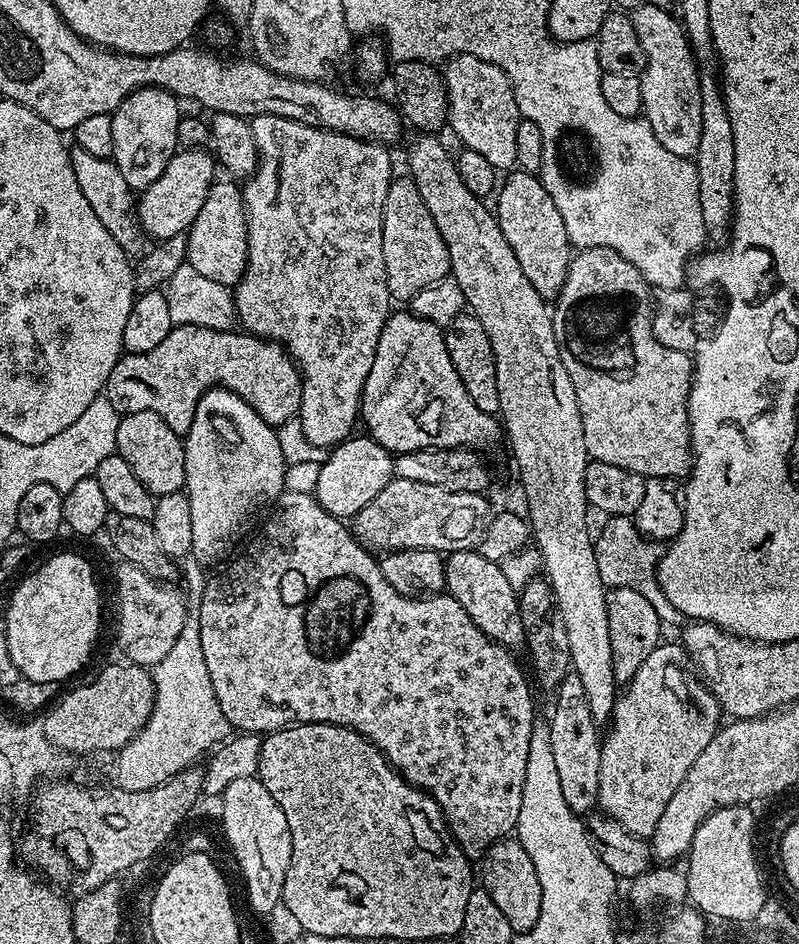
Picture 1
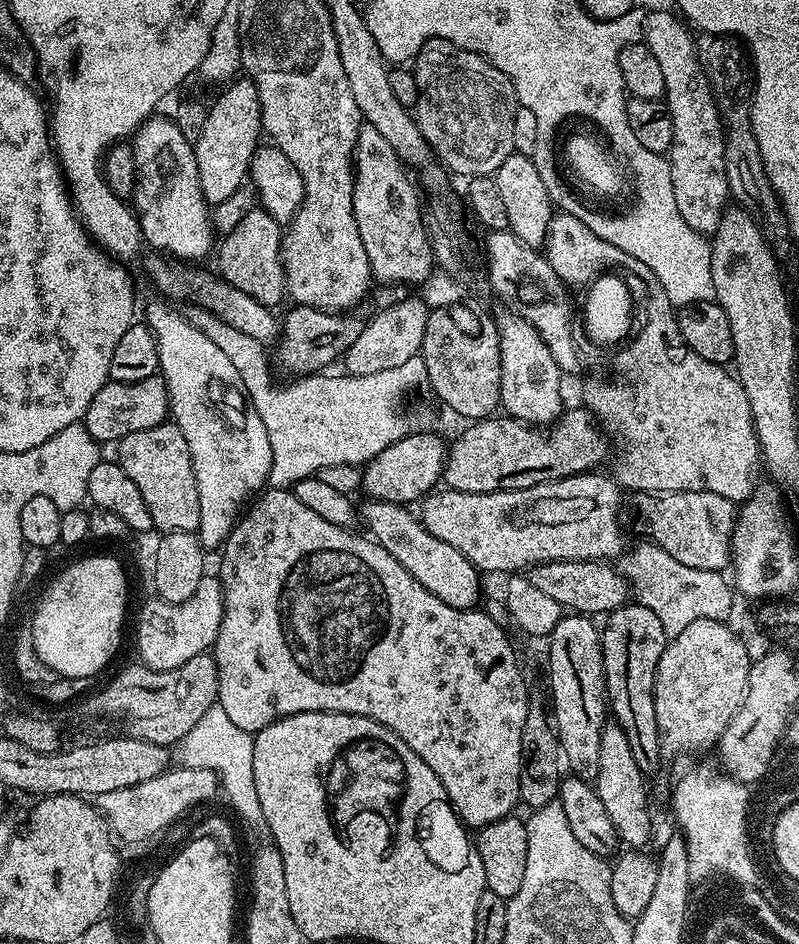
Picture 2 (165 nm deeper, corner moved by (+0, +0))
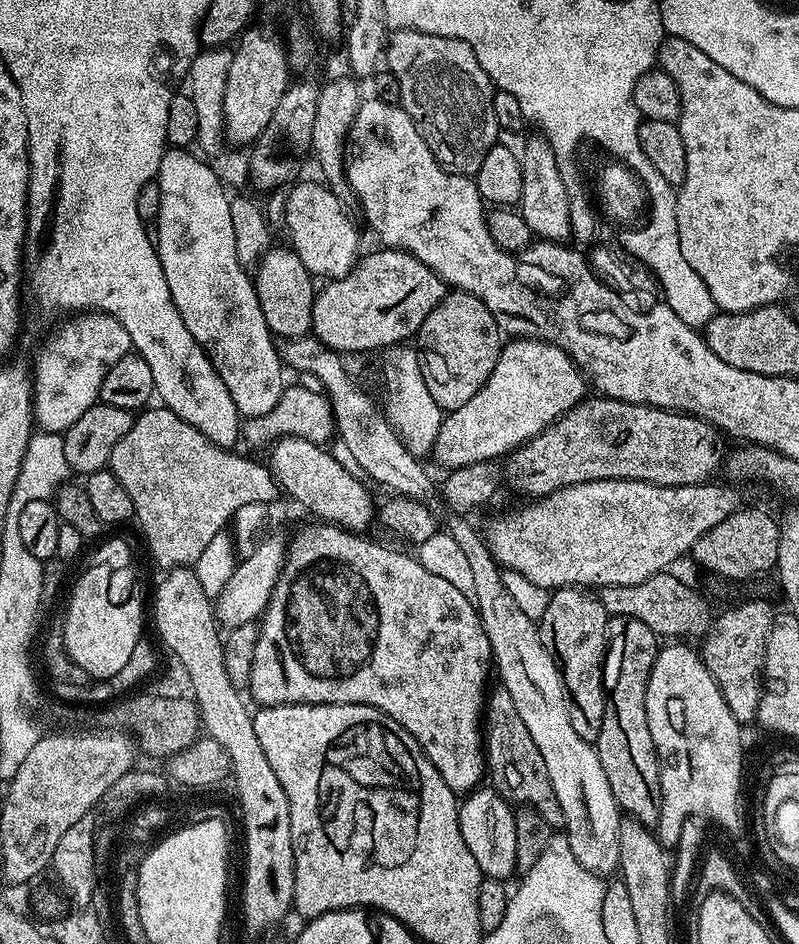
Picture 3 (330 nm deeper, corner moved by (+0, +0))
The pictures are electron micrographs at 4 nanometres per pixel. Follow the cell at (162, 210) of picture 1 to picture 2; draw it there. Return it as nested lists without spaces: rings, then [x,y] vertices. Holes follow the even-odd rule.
[[[236,78],[225,88],[228,89],[216,101],[211,101],[206,127],[194,141],[198,182],[202,186],[204,199],[212,206],[224,202],[239,188],[245,187],[250,176],[252,156],[262,140],[260,103],[255,84],[247,78]]]

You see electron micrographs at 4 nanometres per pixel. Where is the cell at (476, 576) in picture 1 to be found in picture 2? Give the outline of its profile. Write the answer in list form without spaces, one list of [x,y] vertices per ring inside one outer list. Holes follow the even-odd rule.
[[[373,499],[367,503],[358,512],[362,524],[364,520],[368,527],[367,535],[381,544],[394,562],[401,564],[413,578],[422,582],[430,594],[442,598],[446,606],[455,608],[476,608],[481,603],[482,573],[472,565],[470,558],[466,558],[466,554],[462,554],[462,550],[454,550],[454,546],[450,546],[450,542],[442,542],[442,538],[434,538],[434,534],[430,534],[430,530],[420,523],[417,513],[405,505]]]

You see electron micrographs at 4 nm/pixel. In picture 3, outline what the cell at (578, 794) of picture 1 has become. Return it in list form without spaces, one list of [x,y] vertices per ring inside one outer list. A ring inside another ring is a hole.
[[[579,587],[555,589],[549,595],[546,614],[539,620],[540,637],[556,659],[568,691],[570,723],[584,740],[595,742],[602,730],[604,717],[604,657],[608,651],[608,621],[602,602]]]

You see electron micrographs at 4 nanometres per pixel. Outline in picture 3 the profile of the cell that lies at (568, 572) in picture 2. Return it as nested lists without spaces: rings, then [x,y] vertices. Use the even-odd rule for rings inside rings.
[[[668,570],[651,576],[646,582],[638,582],[634,586],[606,586],[600,588],[598,598],[607,610],[609,617],[625,616],[638,618],[638,622],[646,622],[650,630],[654,630],[660,638],[688,638],[692,635],[703,637],[713,627],[714,612],[708,600],[691,583],[684,583]]]

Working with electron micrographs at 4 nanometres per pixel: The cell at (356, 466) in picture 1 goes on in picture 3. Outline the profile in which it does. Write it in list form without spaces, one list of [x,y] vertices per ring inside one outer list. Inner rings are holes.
[[[527,338],[509,339],[501,347],[498,362],[482,390],[466,406],[458,406],[445,415],[431,459],[436,459],[444,470],[474,466],[474,462],[499,461],[527,440],[542,434],[542,430],[585,399],[584,388],[584,373],[556,344]]]

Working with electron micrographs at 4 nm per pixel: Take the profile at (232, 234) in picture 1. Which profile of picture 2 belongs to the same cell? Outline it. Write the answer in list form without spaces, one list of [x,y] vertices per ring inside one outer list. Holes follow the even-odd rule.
[[[256,206],[252,209],[252,211],[248,212],[244,218],[242,218],[241,222],[238,223],[238,226],[235,226],[234,230],[231,230],[227,236],[223,237],[219,241],[218,244],[218,252],[220,248],[220,277],[219,279],[223,281],[223,283],[228,284],[232,288],[237,288],[238,290],[242,290],[243,294],[248,294],[250,297],[256,299],[258,302],[264,304],[266,307],[270,309],[275,309],[277,307],[276,303],[279,302],[280,299],[285,299],[286,289],[284,286],[284,263],[280,261],[280,242],[282,239],[282,226],[279,224],[277,220],[274,218],[270,218],[270,214],[264,211],[263,208]]]

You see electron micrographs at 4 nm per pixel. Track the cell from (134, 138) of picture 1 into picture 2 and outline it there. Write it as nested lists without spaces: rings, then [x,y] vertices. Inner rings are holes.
[[[153,115],[140,125],[140,129],[131,137],[130,143],[134,154],[134,166],[136,167],[136,195],[134,208],[138,213],[140,222],[140,235],[152,248],[161,248],[172,256],[177,256],[177,261],[200,260],[208,251],[213,251],[214,231],[210,205],[204,199],[202,186],[198,182],[198,162],[196,153],[190,147],[190,141],[182,138],[182,130],[167,115]]]

